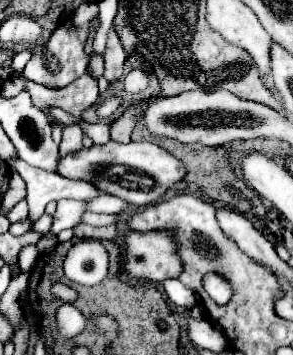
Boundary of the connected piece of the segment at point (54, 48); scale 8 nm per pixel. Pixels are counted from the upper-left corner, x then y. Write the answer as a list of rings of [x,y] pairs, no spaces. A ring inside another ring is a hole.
[[[61,26],[51,34],[51,40],[47,42],[47,50],[57,58],[61,72],[57,74],[57,78],[41,78],[43,86],[65,88],[73,80],[85,74],[87,38],[89,38],[89,28],[77,28],[77,26],[69,26],[69,28]]]

